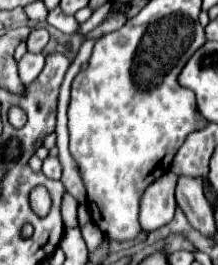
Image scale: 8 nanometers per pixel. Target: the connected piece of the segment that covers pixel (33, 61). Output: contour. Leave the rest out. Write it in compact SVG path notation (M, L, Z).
M25 53L25 57L19 61L19 77L21 77L23 85L31 85L39 77L43 67L45 67L45 57L43 55Z

